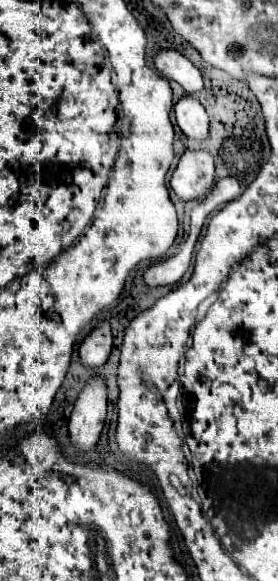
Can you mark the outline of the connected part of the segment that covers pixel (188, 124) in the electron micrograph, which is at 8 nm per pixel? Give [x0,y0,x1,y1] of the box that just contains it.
[175,96,209,140]

